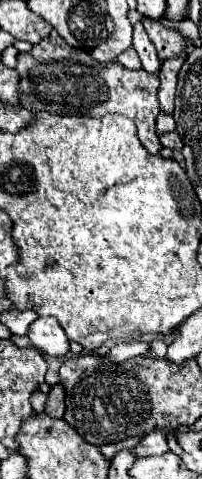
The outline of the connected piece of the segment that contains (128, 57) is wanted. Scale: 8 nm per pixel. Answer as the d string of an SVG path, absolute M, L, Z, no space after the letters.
M130 46L126 52L122 52L120 56L118 56L118 60L120 60L120 64L124 64L126 68L130 68L130 70L140 70L142 68L142 64L140 64L140 58L138 58L138 54L136 54L136 50Z

